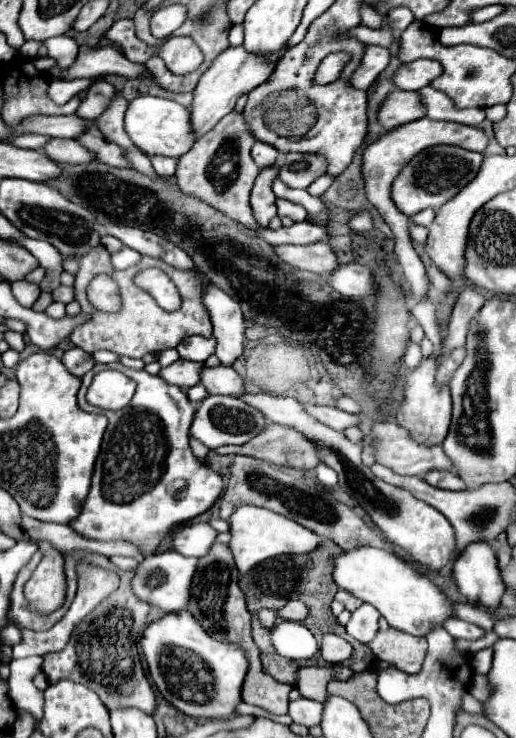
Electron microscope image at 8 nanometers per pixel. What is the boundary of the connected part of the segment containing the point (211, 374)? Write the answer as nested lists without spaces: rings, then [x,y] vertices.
[[[204,367],[202,369],[202,385],[208,389],[210,395],[230,395],[230,397],[242,397],[246,393],[244,379],[232,369],[232,367]]]

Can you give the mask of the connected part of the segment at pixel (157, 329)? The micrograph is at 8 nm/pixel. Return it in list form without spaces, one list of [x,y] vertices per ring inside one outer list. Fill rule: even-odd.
[[[100,245],[90,249],[82,259],[80,259],[80,271],[76,273],[76,283],[74,283],[74,291],[76,291],[76,301],[80,303],[82,311],[86,315],[90,315],[90,319],[82,325],[78,325],[72,335],[70,341],[76,347],[82,347],[86,353],[94,353],[100,349],[108,349],[114,351],[118,355],[126,355],[126,357],[134,357],[134,359],[142,359],[146,353],[160,353],[168,347],[178,347],[182,339],[192,337],[192,335],[212,335],[212,321],[210,321],[210,313],[206,309],[206,305],[202,303],[202,291],[204,285],[200,281],[198,271],[184,271],[184,269],[176,269],[170,267],[168,263],[154,259],[154,257],[142,257],[140,263],[136,263],[134,267],[128,267],[124,271],[116,271],[110,263],[110,253]],[[146,267],[160,267],[162,271],[168,273],[168,277],[174,281],[174,285],[178,287],[180,295],[182,295],[182,307],[174,313],[168,313],[164,309],[158,307],[158,303],[154,299],[150,299],[150,295],[146,295],[144,291],[140,291],[138,287],[134,287],[132,277]],[[98,273],[110,273],[116,283],[120,285],[120,293],[124,297],[124,309],[116,315],[104,315],[100,311],[96,311],[88,299],[86,299],[86,287],[90,283],[90,279]]]

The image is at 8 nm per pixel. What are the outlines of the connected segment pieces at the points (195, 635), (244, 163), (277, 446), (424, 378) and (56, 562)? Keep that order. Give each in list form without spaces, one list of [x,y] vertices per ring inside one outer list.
[[[190,611],[170,613],[150,623],[140,643],[152,681],[178,711],[202,719],[226,719],[236,713],[248,671],[248,659],[240,645],[222,643],[206,635]]]
[[[228,113],[218,121],[214,129],[204,133],[194,147],[178,159],[176,181],[182,193],[192,195],[204,203],[210,203],[214,209],[222,211],[232,221],[240,223],[246,229],[262,229],[250,207],[250,191],[256,175],[260,173],[258,165],[254,165],[250,157],[250,149],[254,145],[254,137],[242,119],[242,113]]]
[[[270,423],[270,427],[262,431],[262,435],[250,439],[250,443],[244,443],[240,447],[218,447],[216,453],[248,455],[272,465],[286,465],[296,469],[314,469],[320,463],[318,455],[314,455],[314,443],[310,443],[302,433],[288,427],[278,427],[274,423]]]
[[[430,355],[422,359],[422,363],[408,375],[404,401],[396,415],[398,425],[406,427],[414,435],[414,439],[426,439],[426,443],[442,443],[448,433],[450,417],[452,417],[450,387],[436,383],[436,367],[438,367],[436,357]]]
[[[35,541],[43,552],[43,558],[34,575],[24,585],[26,599],[40,613],[56,611],[64,601],[66,579],[64,579],[64,558],[49,542]]]

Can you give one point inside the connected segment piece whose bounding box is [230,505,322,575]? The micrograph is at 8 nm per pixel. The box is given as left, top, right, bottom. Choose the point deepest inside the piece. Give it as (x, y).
(257, 534)

